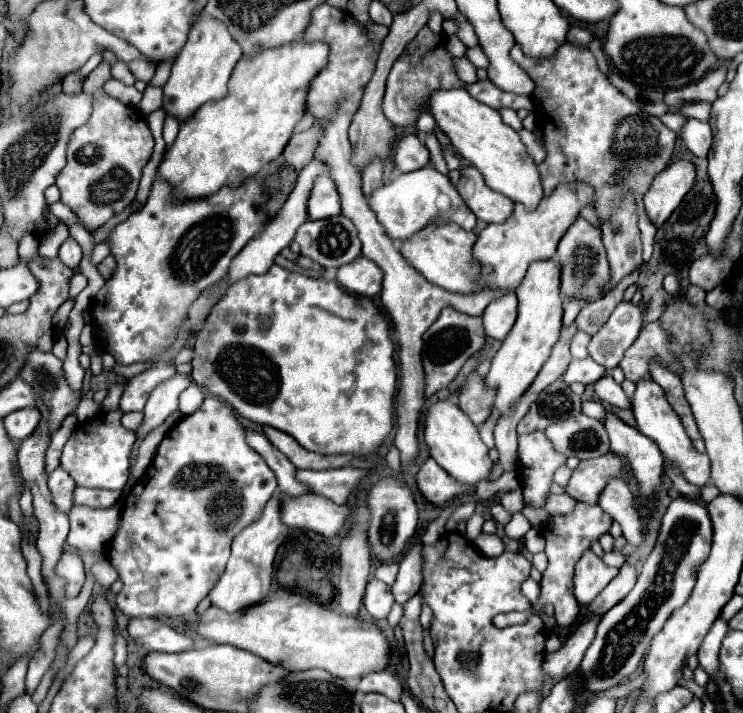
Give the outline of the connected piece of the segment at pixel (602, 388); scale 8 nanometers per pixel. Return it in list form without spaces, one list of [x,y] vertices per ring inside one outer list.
[[[605,374],[605,378],[597,380],[597,384],[595,384],[593,388],[595,388],[595,394],[597,394],[601,400],[605,400],[605,402],[609,402],[609,404],[613,404],[613,406],[629,408],[629,404],[631,404],[629,398],[625,396],[623,388],[613,380],[611,374]]]

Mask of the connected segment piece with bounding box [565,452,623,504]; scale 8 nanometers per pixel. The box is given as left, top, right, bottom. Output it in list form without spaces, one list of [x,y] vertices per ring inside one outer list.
[[[609,452],[593,460],[581,460],[581,464],[573,470],[573,476],[567,482],[565,492],[575,500],[595,504],[597,494],[601,494],[601,488],[605,488],[609,476],[623,478],[619,456],[613,456]]]

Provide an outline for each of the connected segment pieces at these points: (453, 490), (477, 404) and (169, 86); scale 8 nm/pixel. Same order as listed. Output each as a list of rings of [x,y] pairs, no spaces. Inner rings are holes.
[[[433,458],[423,460],[423,464],[417,472],[417,486],[419,486],[421,494],[433,504],[445,504],[447,500],[451,500],[463,492],[475,490],[475,486],[461,484],[453,476],[449,476]]]
[[[471,372],[459,388],[459,408],[473,420],[473,424],[479,426],[491,414],[495,392],[497,388],[489,388],[485,384],[485,376]]]
[[[199,16],[199,20],[189,32],[187,44],[173,62],[167,84],[163,86],[163,110],[177,116],[179,120],[185,120],[189,114],[195,112],[197,106],[209,100],[221,100],[227,92],[227,80],[231,76],[231,70],[235,68],[241,56],[241,46],[231,38],[227,26],[221,20]]]

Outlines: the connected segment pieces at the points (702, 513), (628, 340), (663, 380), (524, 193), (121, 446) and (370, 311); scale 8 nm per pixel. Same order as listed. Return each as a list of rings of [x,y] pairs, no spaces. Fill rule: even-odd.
[[[689,498],[673,500],[659,530],[661,538],[657,536],[657,544],[645,560],[635,588],[599,620],[595,640],[579,664],[581,686],[587,692],[617,686],[639,668],[653,636],[663,628],[671,612],[689,598],[697,580],[697,570],[709,556],[713,528],[703,504]]]
[[[621,302],[603,324],[603,328],[591,338],[587,346],[589,358],[607,370],[613,370],[621,362],[625,350],[637,340],[643,318],[645,308],[641,304]]]
[[[651,360],[651,362],[649,362],[649,374],[651,374],[651,378],[665,390],[665,396],[667,396],[669,404],[671,404],[673,410],[679,414],[681,424],[683,424],[685,432],[689,434],[689,438],[693,440],[693,446],[697,448],[697,452],[705,452],[703,438],[701,438],[701,434],[699,434],[699,430],[697,430],[697,424],[695,424],[695,420],[693,420],[689,402],[685,400],[685,394],[683,394],[679,376],[673,374],[673,372],[669,372],[669,370],[667,370],[663,364],[659,364],[657,360]]]
[[[451,88],[431,94],[429,114],[447,134],[455,150],[483,174],[489,188],[505,194],[513,202],[525,204],[527,208],[537,208],[539,200],[543,198],[537,166],[533,160],[529,160],[529,156],[525,156],[525,148],[521,148],[517,132],[501,120],[495,108],[477,102],[465,88]]]
[[[121,410],[105,412],[97,420],[77,426],[77,430],[71,434],[71,438],[63,448],[61,468],[65,468],[73,476],[77,486],[123,490],[129,478],[133,444],[135,444],[135,432],[123,428]]]
[[[273,264],[269,268],[269,272],[265,272],[261,276],[253,274],[253,276],[247,276],[245,280],[231,284],[229,290],[225,292],[225,296],[213,306],[211,314],[205,318],[203,330],[195,338],[195,356],[191,362],[193,364],[191,376],[209,394],[223,398],[229,406],[233,406],[243,418],[247,418],[255,424],[269,424],[277,430],[289,432],[289,436],[293,436],[303,448],[307,448],[311,452],[325,452],[325,454],[351,452],[355,456],[365,456],[365,454],[371,454],[373,450],[377,450],[393,428],[393,396],[395,396],[395,380],[397,380],[393,350],[395,348],[389,338],[389,324],[369,298],[357,296],[357,304],[355,304],[353,294],[347,294],[343,288],[339,288],[333,282],[325,282],[325,278],[319,278],[319,282],[317,282],[317,278],[295,274],[295,272],[289,272],[289,270]],[[235,346],[245,352],[225,352]]]

